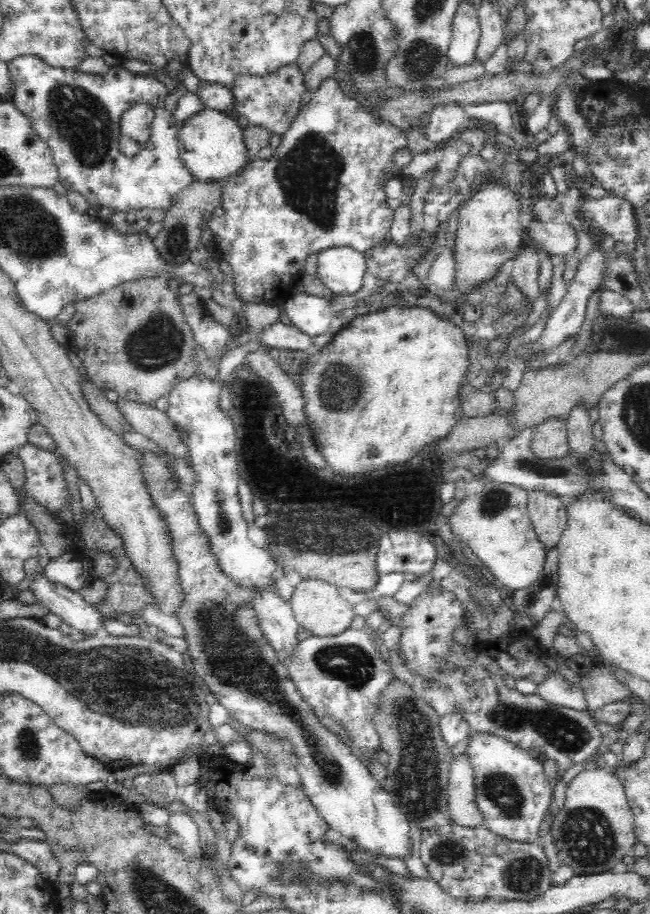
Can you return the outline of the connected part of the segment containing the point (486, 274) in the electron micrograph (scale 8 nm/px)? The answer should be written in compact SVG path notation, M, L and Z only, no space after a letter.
M489 181L481 191L471 196L459 208L458 230L454 238L453 257L455 258L456 292L468 296L482 284L496 278L502 264L516 256L516 250L525 242L525 230L520 220L521 207L518 198L507 188Z

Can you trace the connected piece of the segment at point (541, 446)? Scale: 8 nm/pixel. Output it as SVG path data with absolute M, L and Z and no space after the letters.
M562 416L546 418L535 426L530 443L536 459L562 459L570 453L567 419Z

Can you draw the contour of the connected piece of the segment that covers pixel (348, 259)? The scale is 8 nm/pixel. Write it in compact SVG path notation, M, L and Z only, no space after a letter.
M352 247L323 250L317 257L317 277L338 298L356 300L368 272L366 259Z

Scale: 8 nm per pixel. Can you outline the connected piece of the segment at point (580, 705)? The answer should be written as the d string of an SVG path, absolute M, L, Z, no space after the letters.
M557 672L548 676L548 680L538 686L536 694L551 706L560 706L576 712L588 710L584 692L579 686L569 684Z

